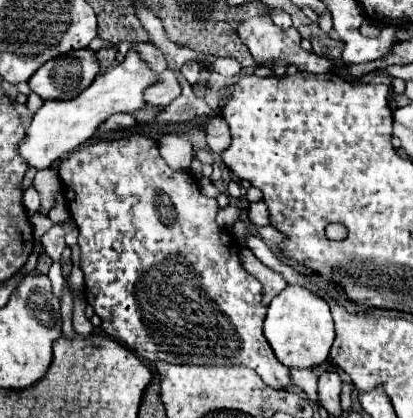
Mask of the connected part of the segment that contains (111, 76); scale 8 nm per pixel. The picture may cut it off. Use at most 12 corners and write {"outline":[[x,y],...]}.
{"outline":[[130,51],[66,101],[44,101],[18,145],[36,171],[144,107],[156,79]]}

